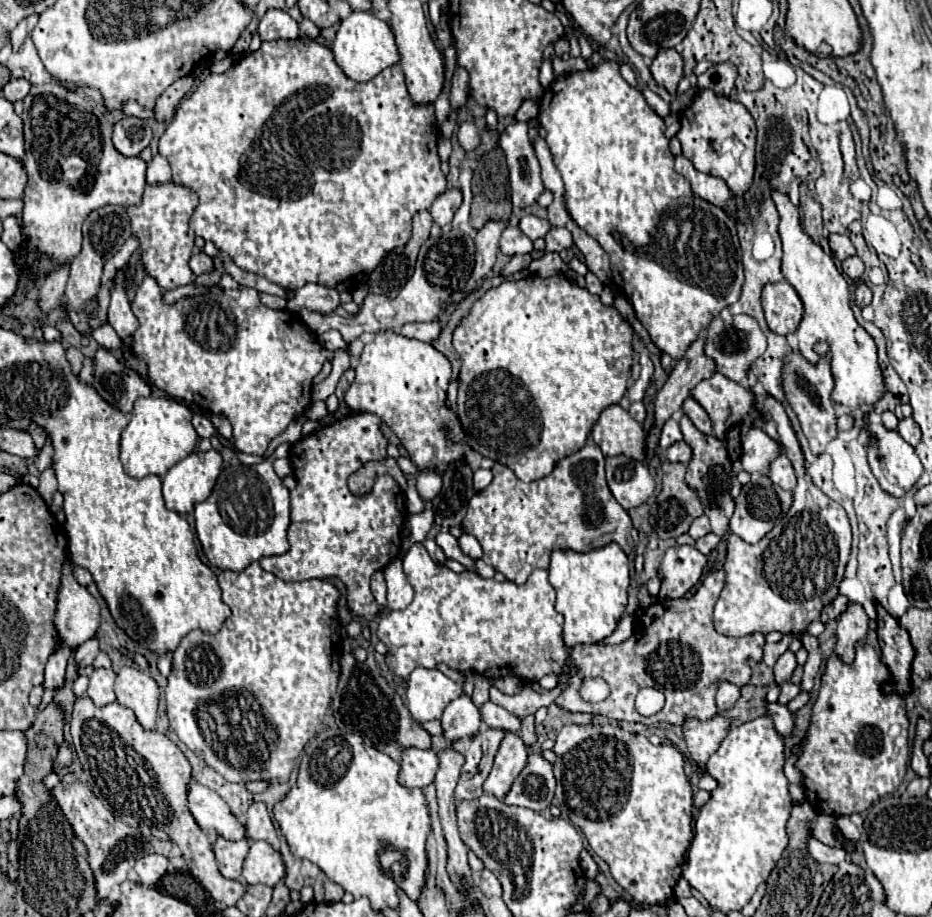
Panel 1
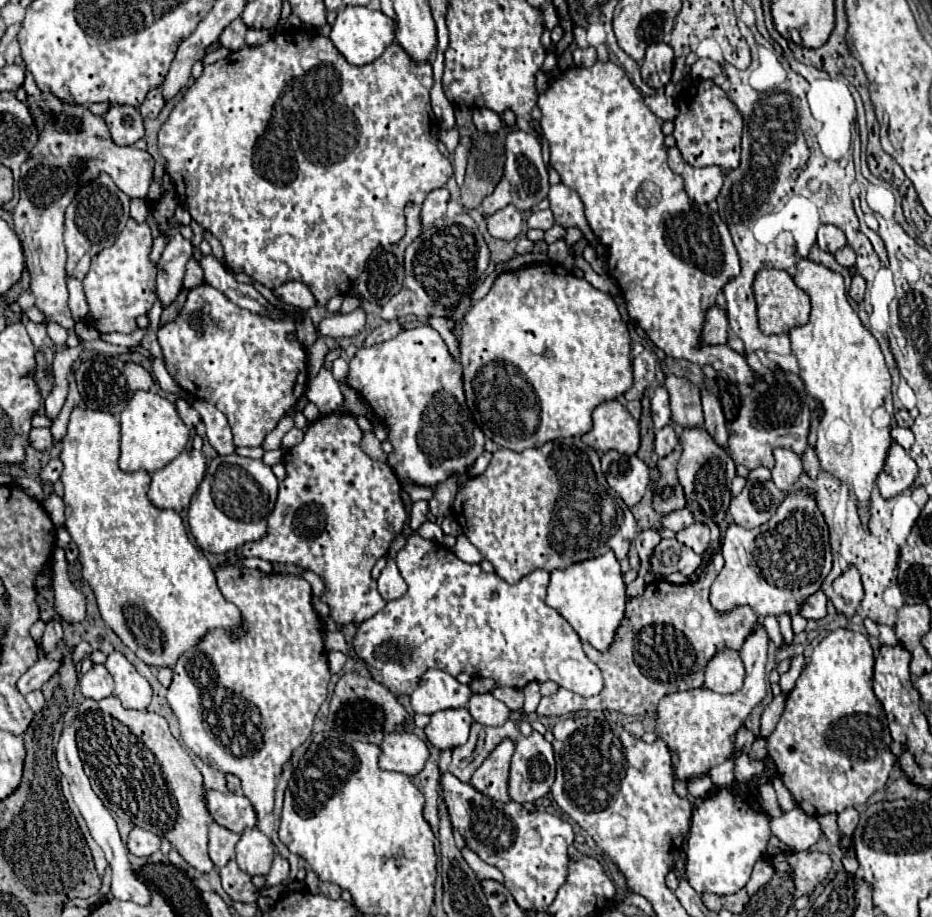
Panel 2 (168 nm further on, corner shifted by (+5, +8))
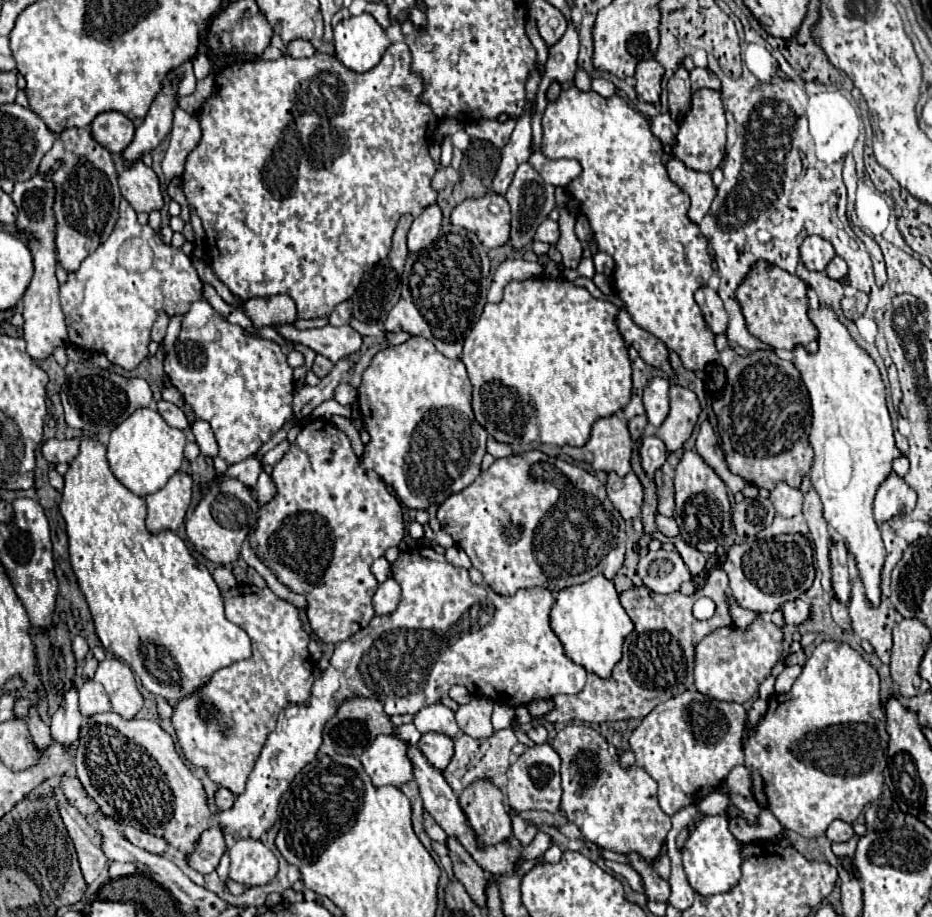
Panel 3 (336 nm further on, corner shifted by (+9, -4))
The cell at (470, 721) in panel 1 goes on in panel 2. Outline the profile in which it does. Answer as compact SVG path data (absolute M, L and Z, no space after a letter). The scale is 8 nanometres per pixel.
M447 709L431 715L429 725L425 727L425 735L429 743L441 751L455 749L463 745L469 737L469 727L473 717L467 709Z

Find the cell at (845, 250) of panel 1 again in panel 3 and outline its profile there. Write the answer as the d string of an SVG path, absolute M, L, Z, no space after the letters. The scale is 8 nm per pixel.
M819 235L807 237L801 245L801 261L811 271L823 271L833 257L835 257L833 245Z

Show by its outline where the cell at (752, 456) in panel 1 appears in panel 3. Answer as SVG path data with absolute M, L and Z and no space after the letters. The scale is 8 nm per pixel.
M755 351L747 357L737 355L727 369L727 385L723 397L713 403L713 411L719 421L717 429L721 435L721 447L731 473L743 477L755 487L765 487L769 491L779 481L785 481L791 487L801 485L801 479L805 473L809 473L813 461L813 449L809 445L811 403L805 385L801 383L799 371L791 361L781 361L773 351Z

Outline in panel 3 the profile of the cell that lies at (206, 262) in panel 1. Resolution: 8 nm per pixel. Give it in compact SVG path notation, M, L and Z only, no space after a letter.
M273 325L273 329L281 337L291 339L293 343L301 343L333 363L337 363L341 357L349 357L351 353L359 351L363 343L361 335L351 325L343 327L327 325L321 329L303 329L303 331L293 325Z

